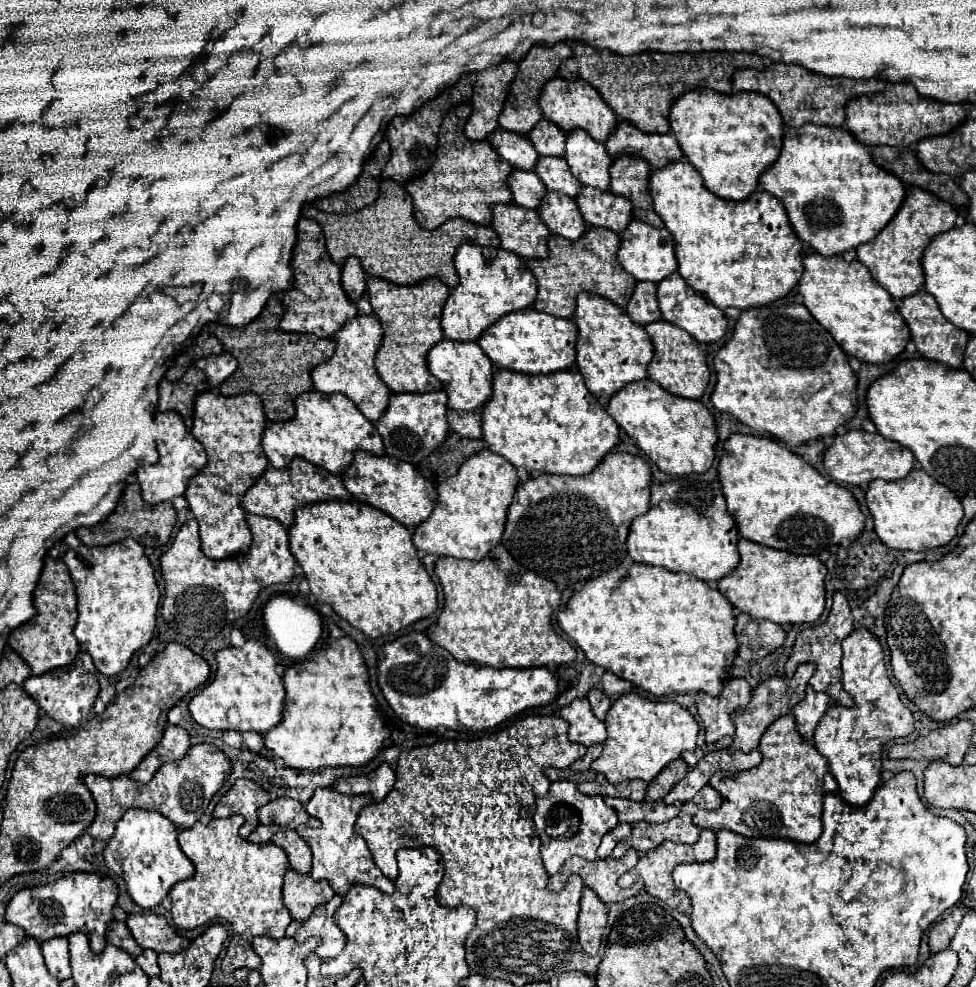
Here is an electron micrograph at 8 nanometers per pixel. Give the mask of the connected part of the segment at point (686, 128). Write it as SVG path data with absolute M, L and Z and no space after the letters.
M710 89L690 91L688 95L682 95L672 105L670 125L684 155L704 177L706 187L714 195L720 195L722 199L732 199L732 201L736 199L744 201L748 199L748 195L752 195L752 191L756 191L760 175L778 159L782 137L784 137L784 123L776 105L766 95L752 93L752 91L740 91L738 95L724 95Z

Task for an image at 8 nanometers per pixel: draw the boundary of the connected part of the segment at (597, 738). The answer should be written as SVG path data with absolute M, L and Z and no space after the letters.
M574 699L570 705L562 707L560 715L568 721L568 739L584 747L606 741L606 725L594 717L588 699Z

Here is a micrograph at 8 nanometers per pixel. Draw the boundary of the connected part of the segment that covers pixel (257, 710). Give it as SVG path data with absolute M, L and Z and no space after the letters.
M248 639L244 647L226 647L216 653L218 673L196 697L192 697L188 709L194 721L206 729L216 731L256 731L266 733L282 721L284 711L284 685L276 673L276 655L258 639Z

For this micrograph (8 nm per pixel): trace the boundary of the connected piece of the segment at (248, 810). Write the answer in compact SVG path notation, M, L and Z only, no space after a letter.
M238 779L218 801L214 817L230 817L240 813L246 821L240 827L240 835L248 837L258 827L258 809L270 801L270 793L248 779Z

